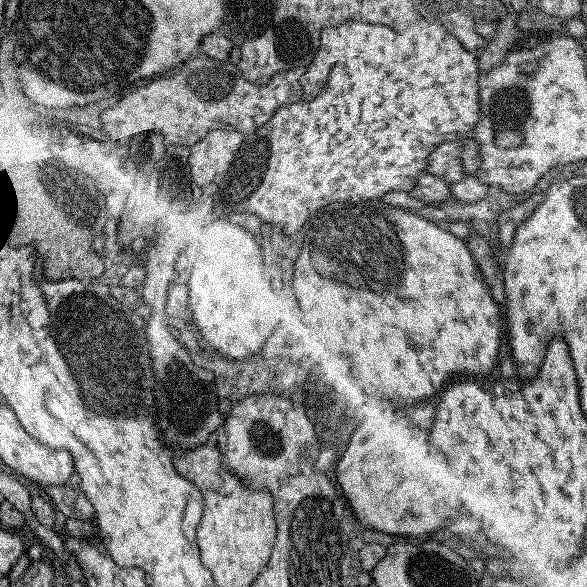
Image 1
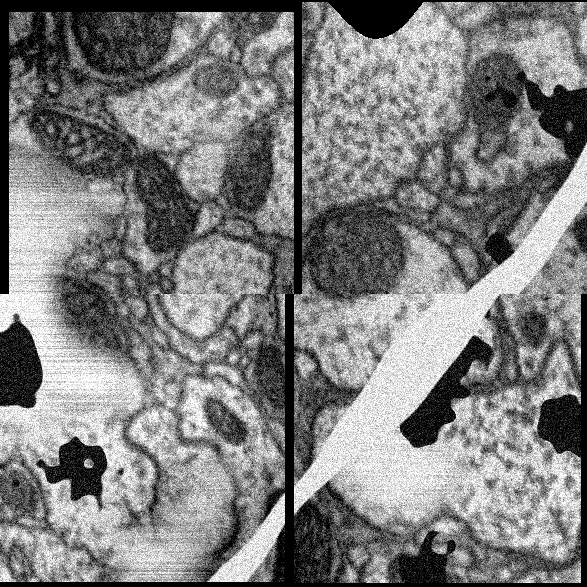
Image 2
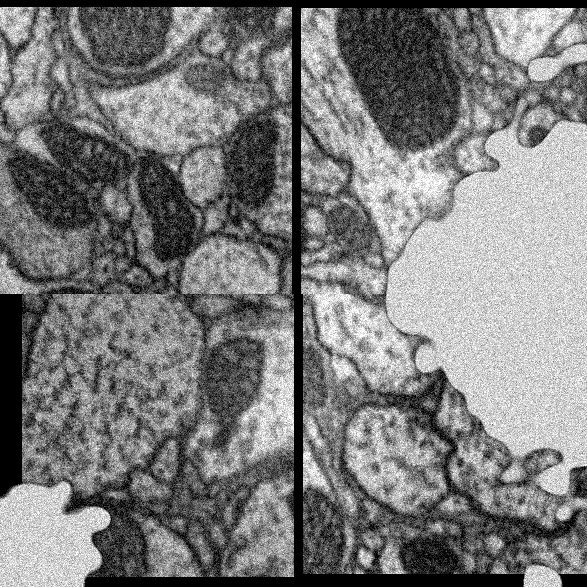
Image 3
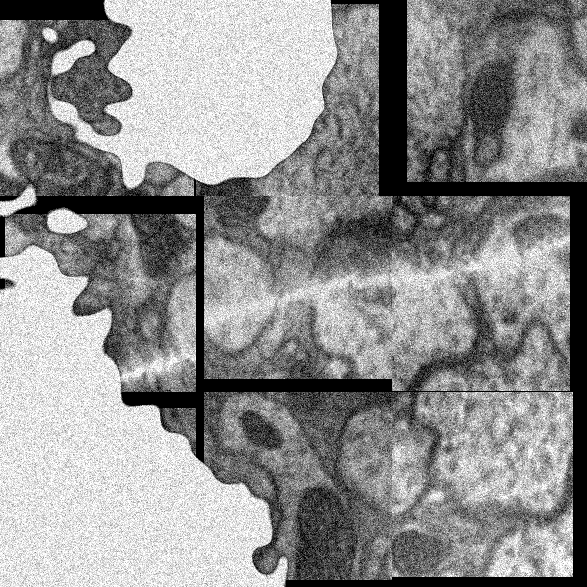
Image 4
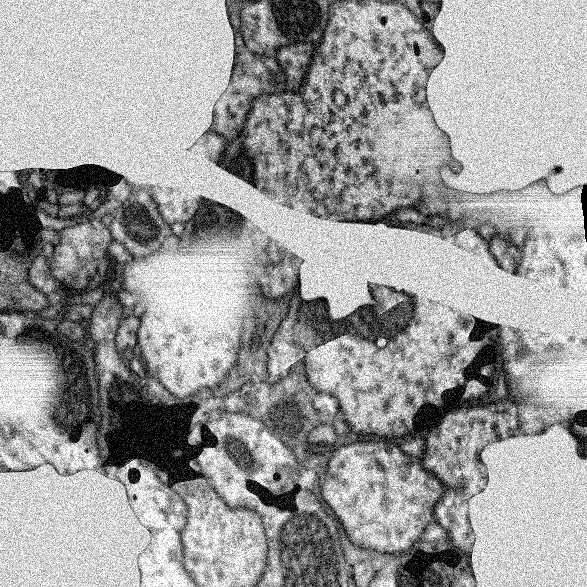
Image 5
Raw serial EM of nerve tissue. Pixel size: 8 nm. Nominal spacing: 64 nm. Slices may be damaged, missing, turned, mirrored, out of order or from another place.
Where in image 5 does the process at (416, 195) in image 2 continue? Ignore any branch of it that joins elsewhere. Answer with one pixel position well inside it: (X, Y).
(434, 203)

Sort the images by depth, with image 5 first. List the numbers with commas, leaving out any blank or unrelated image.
5, 1, 4, 2, 3

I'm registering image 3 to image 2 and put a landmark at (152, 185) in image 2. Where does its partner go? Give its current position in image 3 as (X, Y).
(156, 192)

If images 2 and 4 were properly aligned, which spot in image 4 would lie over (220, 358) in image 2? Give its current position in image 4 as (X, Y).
(255, 370)

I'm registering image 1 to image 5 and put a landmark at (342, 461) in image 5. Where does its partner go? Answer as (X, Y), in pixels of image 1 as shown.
(362, 436)

